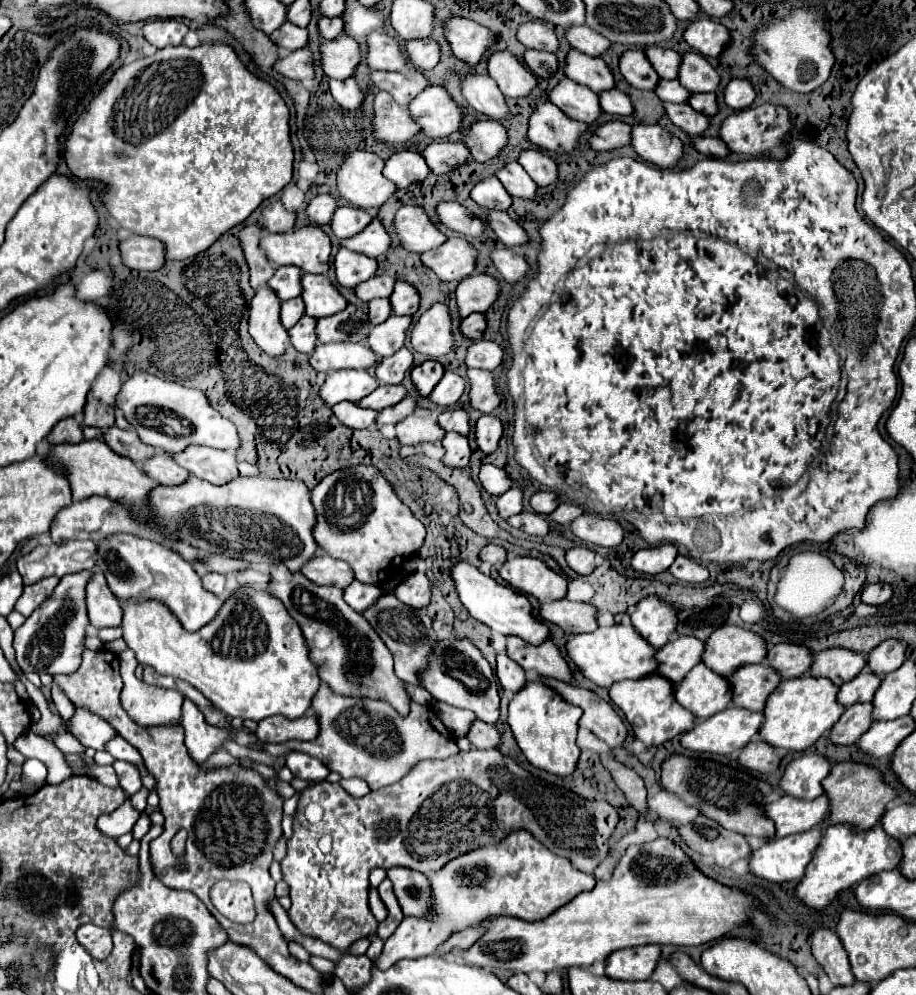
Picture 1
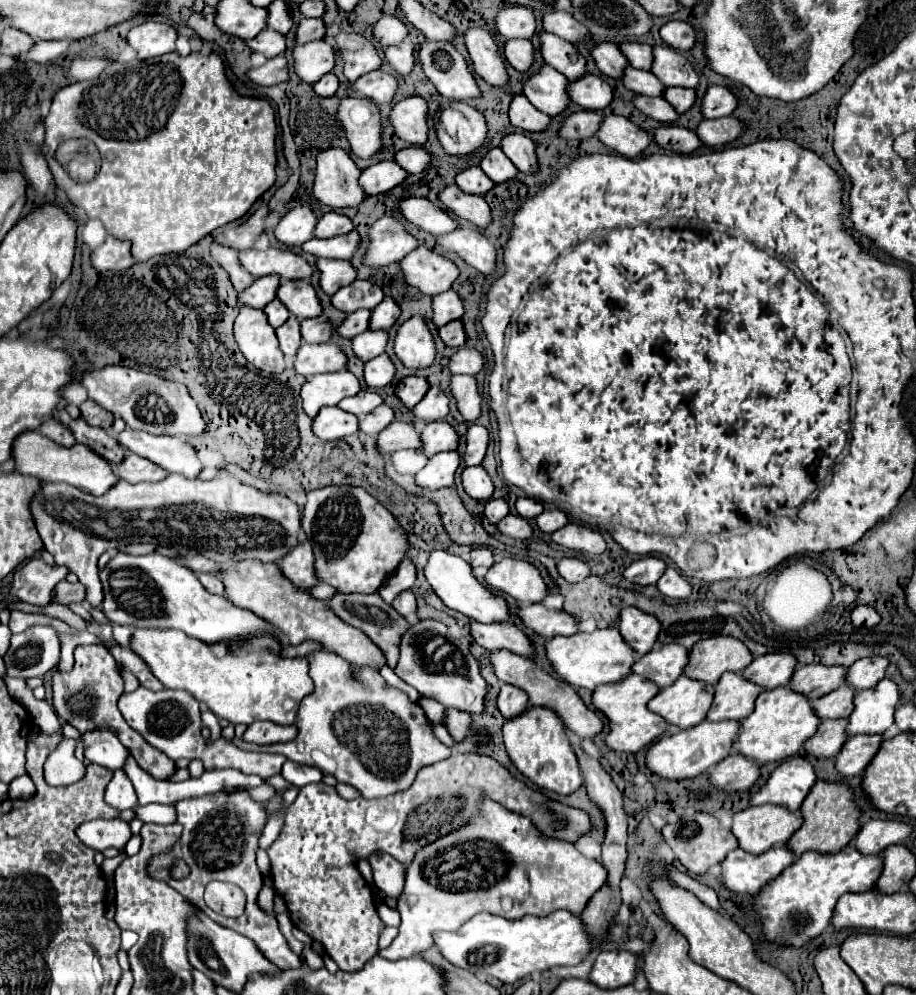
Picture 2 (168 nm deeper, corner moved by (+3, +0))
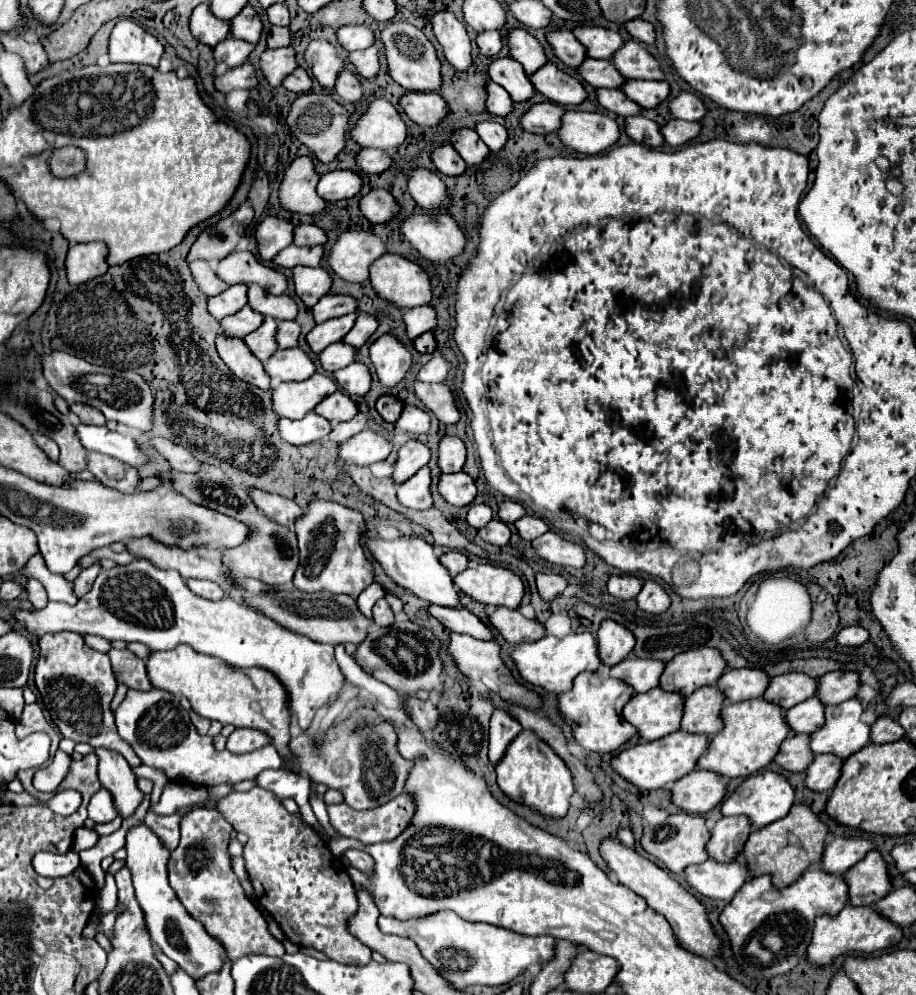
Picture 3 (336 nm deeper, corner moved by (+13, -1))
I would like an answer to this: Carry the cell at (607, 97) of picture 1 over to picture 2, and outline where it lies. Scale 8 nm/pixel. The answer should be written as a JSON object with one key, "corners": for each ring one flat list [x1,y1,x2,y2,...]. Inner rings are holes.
{"corners":[[586,74,578,82,570,82,568,94,582,108,596,110,596,112,608,108,614,100,612,88,600,76,594,76,594,74]]}

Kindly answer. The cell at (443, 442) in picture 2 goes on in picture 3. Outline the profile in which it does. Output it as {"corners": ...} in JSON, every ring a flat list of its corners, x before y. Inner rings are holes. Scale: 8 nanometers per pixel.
{"corners":[[412,439,406,445,402,445,398,451,398,459,394,463,394,473,392,473,394,485,402,485,402,481,410,479,416,471,428,465,428,461,430,461,430,449,424,443]]}

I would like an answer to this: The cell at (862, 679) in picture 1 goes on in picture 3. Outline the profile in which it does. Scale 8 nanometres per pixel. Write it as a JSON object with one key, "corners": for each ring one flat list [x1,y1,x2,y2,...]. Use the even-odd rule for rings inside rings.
{"corners":[[810,697,786,711,786,723,794,733,812,735,820,725,824,725,824,705,818,697]]}

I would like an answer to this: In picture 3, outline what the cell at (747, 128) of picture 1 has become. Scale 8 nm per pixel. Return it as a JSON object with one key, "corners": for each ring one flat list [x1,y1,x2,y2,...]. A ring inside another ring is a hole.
{"corners":[[670,119,666,125,660,127,662,137,668,145,680,147,688,141,692,141,700,133,700,123,690,123,690,121,680,121,680,119]]}

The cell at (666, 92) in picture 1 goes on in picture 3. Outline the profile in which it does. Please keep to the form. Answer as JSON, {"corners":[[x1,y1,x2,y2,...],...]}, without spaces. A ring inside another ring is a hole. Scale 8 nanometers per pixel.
{"corners":[[584,59,584,63,576,69,582,81,592,85,594,89,606,87,606,89,620,89,624,83,624,77,614,69,610,61,600,61,600,59]]}

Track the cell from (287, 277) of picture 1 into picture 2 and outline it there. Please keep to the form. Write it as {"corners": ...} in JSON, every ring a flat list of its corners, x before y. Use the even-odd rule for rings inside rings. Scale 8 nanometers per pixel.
{"corners":[[280,276,256,278,250,288,246,288,244,292,240,292,242,294,240,300,246,306,252,306,252,308,264,308,266,304,270,304,270,300,276,298,278,284,280,284]]}

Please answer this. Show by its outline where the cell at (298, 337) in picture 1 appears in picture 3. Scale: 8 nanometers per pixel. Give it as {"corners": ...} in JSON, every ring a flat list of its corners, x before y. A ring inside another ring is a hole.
{"corners":[[266,317,264,323,254,333,248,333,244,337,244,343,248,345,248,349,260,361,266,361,276,351,276,347,278,347,276,341,274,341,274,335,276,335,276,321,272,317]]}

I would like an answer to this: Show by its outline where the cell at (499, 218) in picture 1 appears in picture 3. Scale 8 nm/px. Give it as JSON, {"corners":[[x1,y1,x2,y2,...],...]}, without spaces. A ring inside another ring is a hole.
{"corners":[[416,167,410,171,408,191,422,209,442,207,448,199,448,191,442,179,424,167]]}

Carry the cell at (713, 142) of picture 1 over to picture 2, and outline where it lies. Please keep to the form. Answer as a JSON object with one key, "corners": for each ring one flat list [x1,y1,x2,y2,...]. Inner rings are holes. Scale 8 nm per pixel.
{"corners":[[662,126,656,130,654,136,662,148,678,154,692,154,702,146,702,140,698,140,696,132,680,126]]}

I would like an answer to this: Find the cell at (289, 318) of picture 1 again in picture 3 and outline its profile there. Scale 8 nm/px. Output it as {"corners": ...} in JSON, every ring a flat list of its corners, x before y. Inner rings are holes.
{"corners":[[244,305,244,309,234,313,232,317,224,317,220,321,220,329,226,337,244,337,244,335,252,333,254,329,258,329,258,325,262,321,264,321,264,317,260,313,252,311,248,305]]}

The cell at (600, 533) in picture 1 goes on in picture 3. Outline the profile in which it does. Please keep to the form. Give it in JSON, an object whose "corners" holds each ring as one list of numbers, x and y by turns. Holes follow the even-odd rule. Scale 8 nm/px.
{"corners":[[548,531,542,537,532,541,532,547,536,551,536,555,552,565,560,565,560,567,576,567,582,569,586,563,584,557,584,547,576,545,568,539,564,539,562,535]]}

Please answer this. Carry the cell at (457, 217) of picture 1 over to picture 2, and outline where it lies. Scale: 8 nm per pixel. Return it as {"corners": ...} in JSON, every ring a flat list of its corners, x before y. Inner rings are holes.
{"corners":[[406,198,400,204,400,212,406,216,408,222,416,224,418,228,434,236,440,236,458,228,458,222,446,210,442,210,440,206,436,206,426,198]]}

